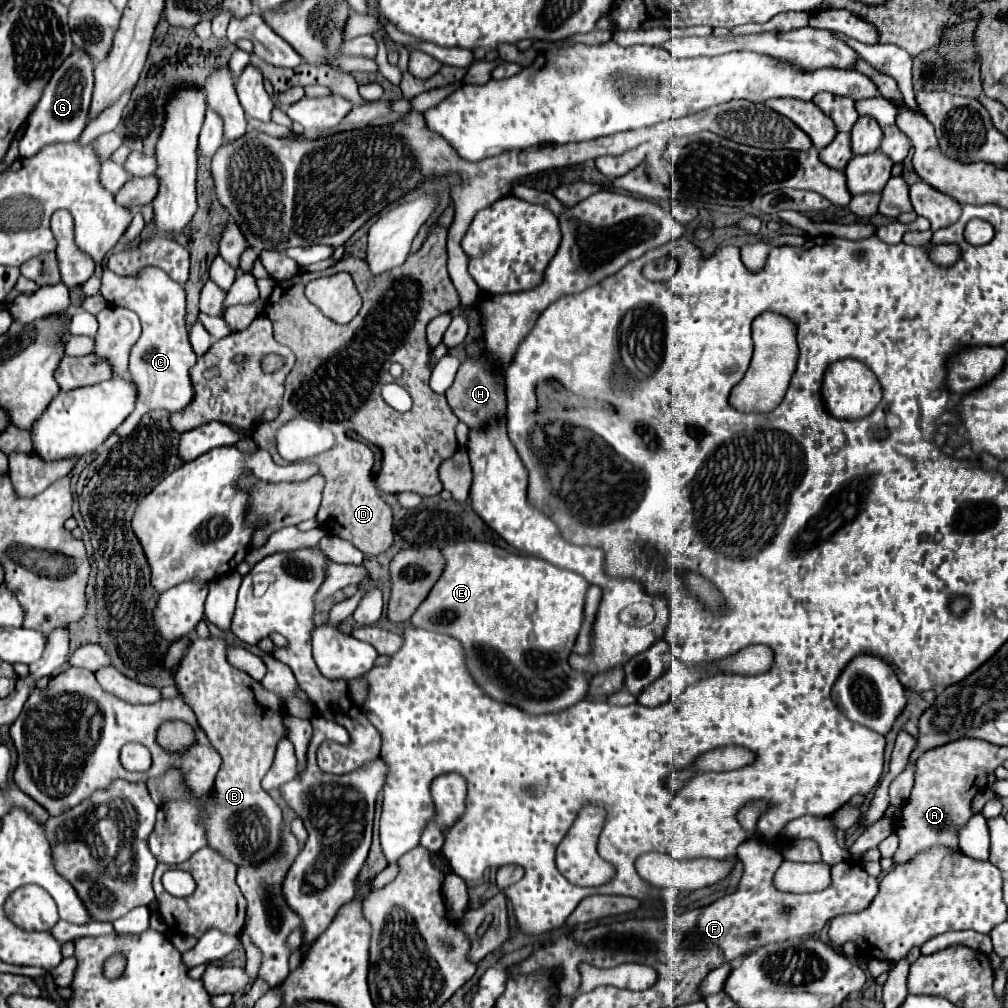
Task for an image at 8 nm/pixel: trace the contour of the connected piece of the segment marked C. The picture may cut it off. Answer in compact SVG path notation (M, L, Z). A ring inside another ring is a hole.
M144 267L134 277L122 277L108 269L102 273L100 293L110 305L126 307L136 311L142 321L142 335L132 345L130 351L130 381L136 385L136 409L132 415L120 425L118 433L128 435L136 429L140 419L154 409L166 409L170 413L182 411L192 399L192 383L190 383L190 367L196 363L196 353L188 341L186 331L186 297L184 287L170 279L160 267Z

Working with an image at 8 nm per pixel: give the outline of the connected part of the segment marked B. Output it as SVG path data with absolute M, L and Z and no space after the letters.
M196 637L180 661L180 669L174 675L174 683L184 703L196 713L198 723L204 727L212 747L222 757L222 765L214 779L212 793L208 797L208 803L204 803L204 811L200 815L202 823L206 825L208 847L218 851L224 859L230 859L236 867L242 867L262 863L264 859L274 855L282 845L282 811L274 803L274 799L262 789L260 781L272 765L278 739L286 737L286 727L282 699L266 691L262 683L254 681L248 673L232 667L226 661L226 647L228 645L224 637Z

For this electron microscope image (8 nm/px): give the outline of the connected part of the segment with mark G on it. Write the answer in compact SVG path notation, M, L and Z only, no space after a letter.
M74 47L74 51L66 57L62 67L54 71L52 79L42 91L42 97L34 113L28 119L24 137L20 139L20 157L34 157L46 145L70 143L80 137L80 133L88 123L88 109L90 109L92 87L94 87L92 71L94 71L92 57L84 49Z

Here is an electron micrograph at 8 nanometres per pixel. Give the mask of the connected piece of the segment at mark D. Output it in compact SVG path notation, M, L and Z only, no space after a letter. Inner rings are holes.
M436 227L402 267L396 267L386 275L372 277L366 261L346 257L326 271L298 273L292 279L276 283L266 301L266 317L270 317L274 325L274 337L278 343L292 349L296 363L286 377L280 415L274 423L260 423L252 439L262 449L270 451L276 463L282 463L276 455L274 435L276 429L292 417L298 415L316 421L334 433L336 445L310 461L318 465L320 475L326 479L316 521L318 527L328 531L328 535L350 541L364 555L380 555L394 541L392 509L380 495L376 495L372 479L374 453L364 441L374 443L382 451L382 469L376 477L380 491L414 491L422 497L438 495L442 491L438 467L442 459L450 457L458 449L454 435L458 417L450 411L446 397L434 393L428 385L432 373L428 359L432 351L426 343L426 325L434 317L448 313L458 305L460 297L446 271L444 227ZM338 271L352 275L364 303L356 319L348 325L338 325L324 317L316 305L306 303L304 295L304 287L310 279ZM392 363L400 363L404 369L398 379L390 375ZM384 383L402 385L412 397L412 409L396 413L380 395Z

